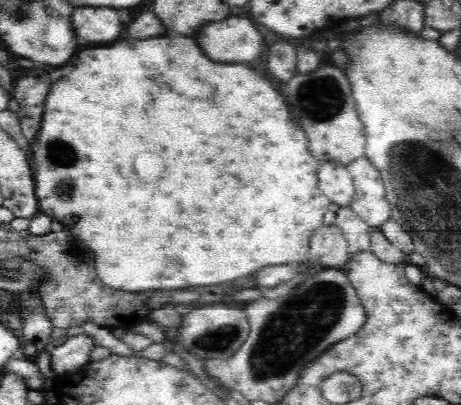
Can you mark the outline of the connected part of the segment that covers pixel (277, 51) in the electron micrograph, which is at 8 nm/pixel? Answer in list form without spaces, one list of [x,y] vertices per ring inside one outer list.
[[[278,42],[270,48],[268,56],[266,56],[266,66],[270,70],[270,74],[280,80],[280,82],[288,82],[292,80],[299,72],[296,70],[298,59],[297,59],[297,46],[292,46],[296,42]]]

